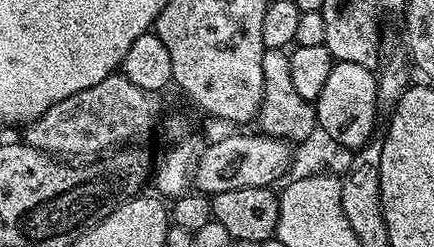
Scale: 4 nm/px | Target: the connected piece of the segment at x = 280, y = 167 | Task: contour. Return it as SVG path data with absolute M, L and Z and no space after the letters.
M263 134L255 135L224 136L221 140L214 141L208 149L205 147L194 169L195 187L213 197L226 190L267 188L275 185L275 180L280 180L292 163L293 149L287 140Z

